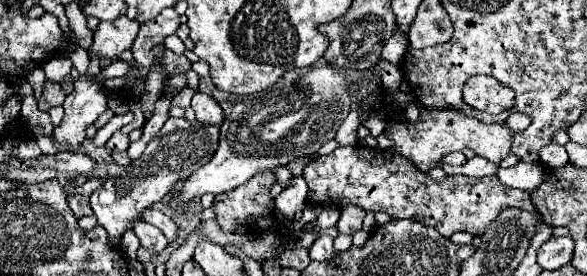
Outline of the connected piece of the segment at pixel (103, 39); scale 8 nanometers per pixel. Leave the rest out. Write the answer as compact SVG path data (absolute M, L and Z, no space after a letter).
M121 16L111 22L101 22L93 36L93 44L87 52L115 62L121 52L131 48L139 34L139 26L139 22L133 22L127 16Z

